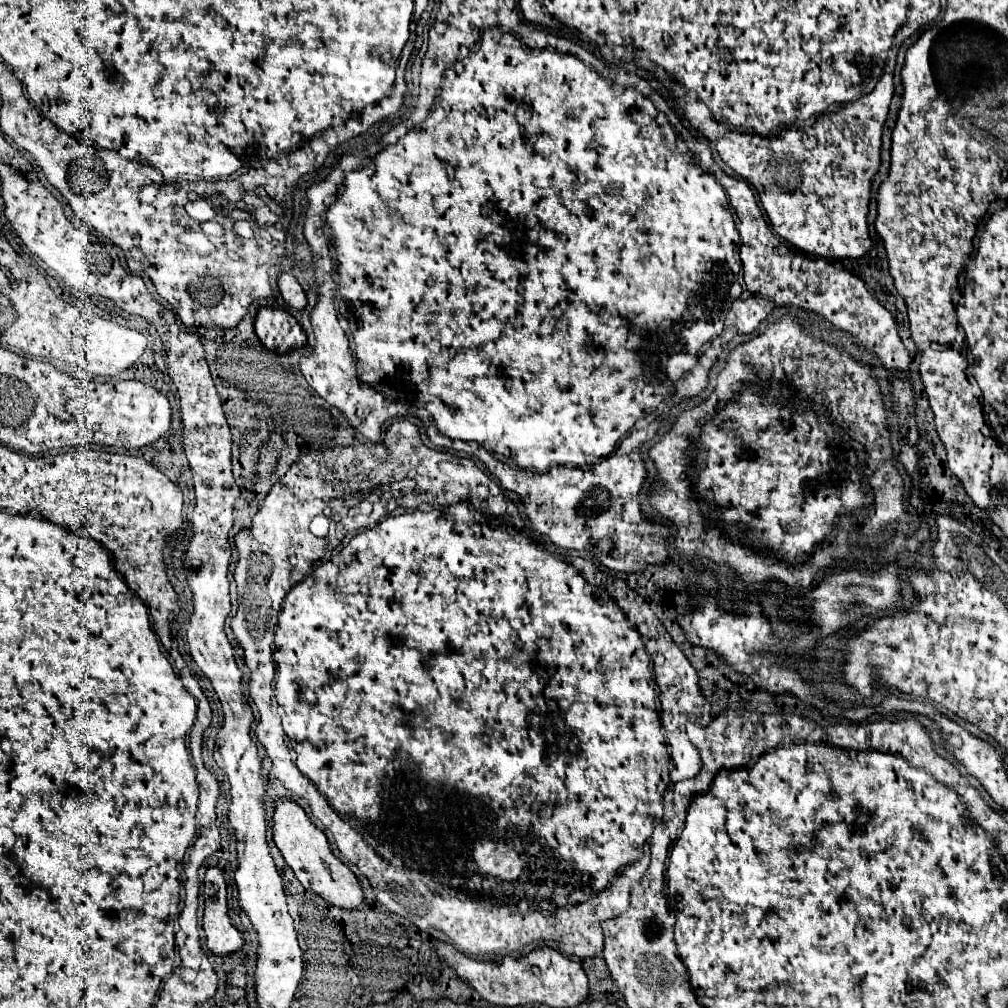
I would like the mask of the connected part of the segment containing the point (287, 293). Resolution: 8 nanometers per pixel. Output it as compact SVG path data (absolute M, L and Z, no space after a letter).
M282 273L282 275L278 277L278 287L280 287L280 293L282 293L284 301L288 303L288 307L292 307L292 309L296 309L296 311L302 311L302 309L308 305L306 293L304 293L304 289L300 287L300 283L294 279L294 275Z

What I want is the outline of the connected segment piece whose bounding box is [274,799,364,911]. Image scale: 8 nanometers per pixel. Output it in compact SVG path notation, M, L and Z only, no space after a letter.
M278 801L274 811L274 843L280 849L286 863L292 867L298 881L304 885L304 889L314 891L330 905L336 905L340 909L360 909L364 905L364 891L356 879L356 875L332 855L328 847L328 839L322 829L318 829L310 819L306 817L304 809L294 801Z

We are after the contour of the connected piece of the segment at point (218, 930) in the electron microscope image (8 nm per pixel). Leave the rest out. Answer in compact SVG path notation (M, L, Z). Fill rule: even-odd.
M210 867L204 877L204 933L208 949L220 957L230 955L244 945L242 933L230 919L226 881L218 867Z

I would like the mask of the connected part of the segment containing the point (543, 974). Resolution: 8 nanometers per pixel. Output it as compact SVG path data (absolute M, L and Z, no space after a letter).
M444 943L440 945L440 951L444 955L438 957L448 963L454 973L480 995L480 999L492 1005L516 1007L526 1003L546 1003L550 1007L576 1007L588 999L588 981L582 965L548 947L536 949L522 959L508 959L506 971L494 961L474 961Z

